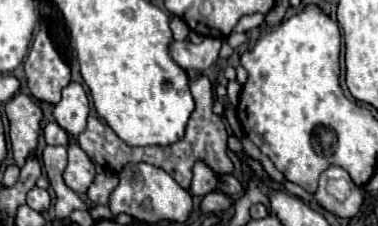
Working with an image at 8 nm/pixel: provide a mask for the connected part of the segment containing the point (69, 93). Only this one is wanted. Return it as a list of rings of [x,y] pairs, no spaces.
[[[71,81],[63,89],[63,99],[55,105],[53,117],[69,135],[77,137],[87,125],[87,115],[89,115],[87,93],[79,83]]]

